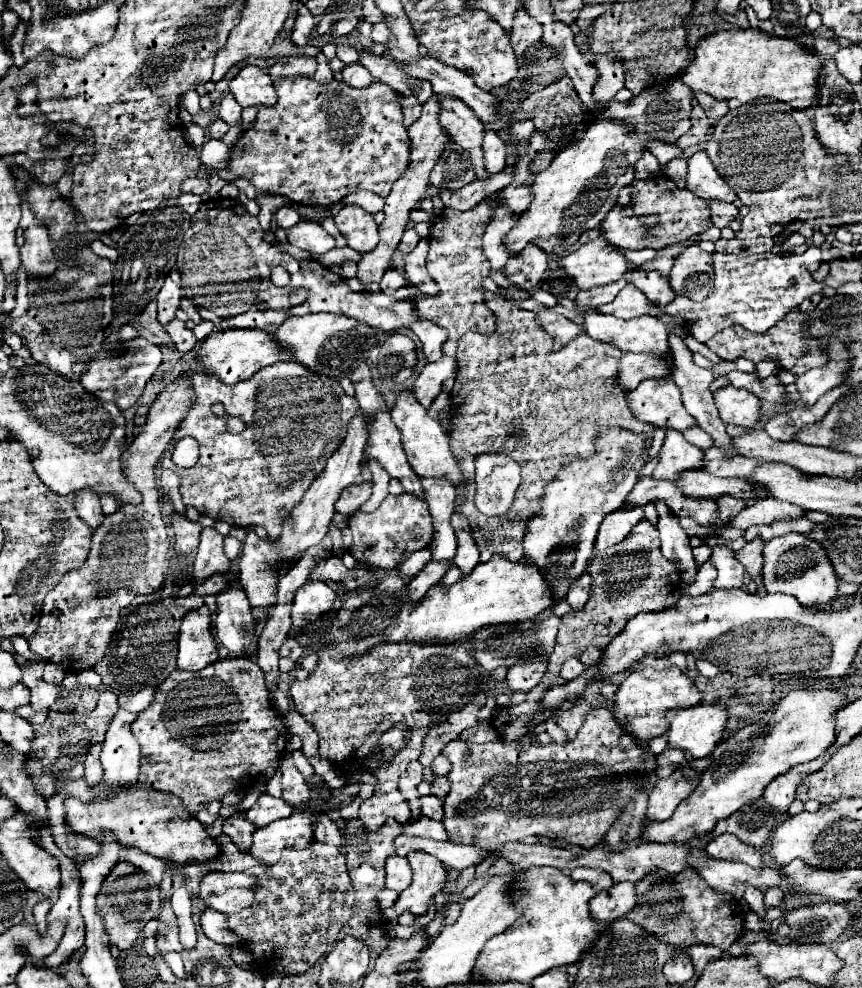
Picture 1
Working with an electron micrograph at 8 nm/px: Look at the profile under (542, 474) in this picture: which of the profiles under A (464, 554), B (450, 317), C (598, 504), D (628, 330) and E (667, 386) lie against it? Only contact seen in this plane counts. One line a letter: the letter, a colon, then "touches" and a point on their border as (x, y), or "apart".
A: touches (475, 542)
B: touches (479, 332)
C: touches (569, 462)
D: touches (604, 342)
E: touches (632, 413)

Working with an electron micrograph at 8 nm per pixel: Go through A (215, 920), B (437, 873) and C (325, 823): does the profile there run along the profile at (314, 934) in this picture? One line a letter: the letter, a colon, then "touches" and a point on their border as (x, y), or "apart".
A: touches (233, 930)
B: apart
C: touches (330, 844)

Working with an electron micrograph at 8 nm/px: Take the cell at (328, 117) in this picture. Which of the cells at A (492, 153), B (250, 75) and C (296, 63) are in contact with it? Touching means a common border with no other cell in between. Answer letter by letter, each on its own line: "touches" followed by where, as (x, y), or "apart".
A: apart
B: touches (276, 96)
C: touches (293, 76)

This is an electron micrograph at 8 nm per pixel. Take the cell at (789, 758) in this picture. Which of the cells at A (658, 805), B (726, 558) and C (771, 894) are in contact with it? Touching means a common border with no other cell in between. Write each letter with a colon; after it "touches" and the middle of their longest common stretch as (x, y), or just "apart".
A: touches (675, 808)
B: apart
C: apart

